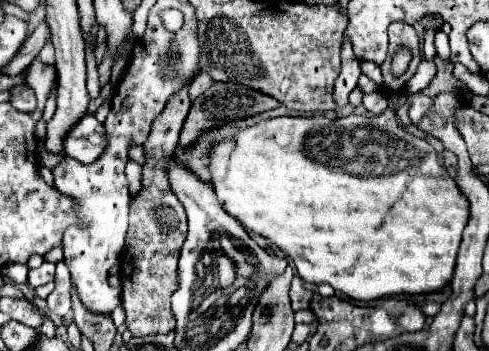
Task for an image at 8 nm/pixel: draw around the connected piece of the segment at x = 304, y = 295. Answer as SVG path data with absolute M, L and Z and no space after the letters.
M295 276L293 278L293 284L291 284L291 308L293 308L293 312L303 310L303 308L309 308L311 296L313 294L303 288L303 280L299 276Z

